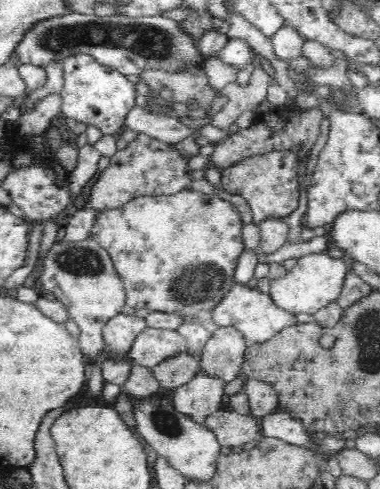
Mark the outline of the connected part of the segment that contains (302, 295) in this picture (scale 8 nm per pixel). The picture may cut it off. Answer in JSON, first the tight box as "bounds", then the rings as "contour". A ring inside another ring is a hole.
{"bounds":[270,247,350,315],"contour":[[[329,247],[299,256],[297,263],[287,271],[286,276],[273,282],[270,295],[277,305],[291,314],[305,312],[313,315],[326,303],[335,301],[339,297],[350,270],[350,261],[346,258],[333,257],[329,253]]]}

